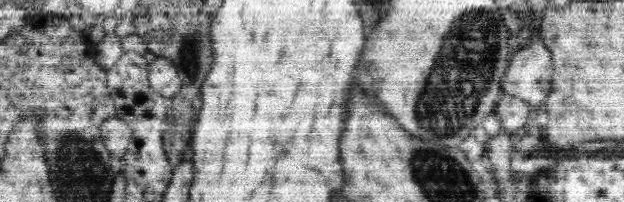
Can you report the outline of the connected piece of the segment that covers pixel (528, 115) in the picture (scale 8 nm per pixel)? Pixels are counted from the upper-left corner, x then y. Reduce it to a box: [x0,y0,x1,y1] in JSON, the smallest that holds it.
[496,93,533,135]

